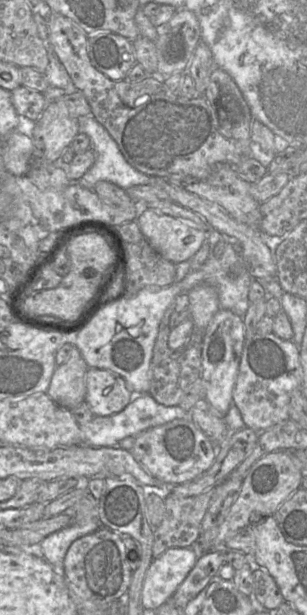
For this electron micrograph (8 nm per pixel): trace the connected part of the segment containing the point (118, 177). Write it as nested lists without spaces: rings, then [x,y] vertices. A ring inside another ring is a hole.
[[[92,116],[77,118],[80,133],[86,134],[95,153],[92,167],[78,181],[93,190],[100,181],[109,181],[126,190],[136,185],[150,185],[152,177],[137,171],[125,159],[109,132]]]

